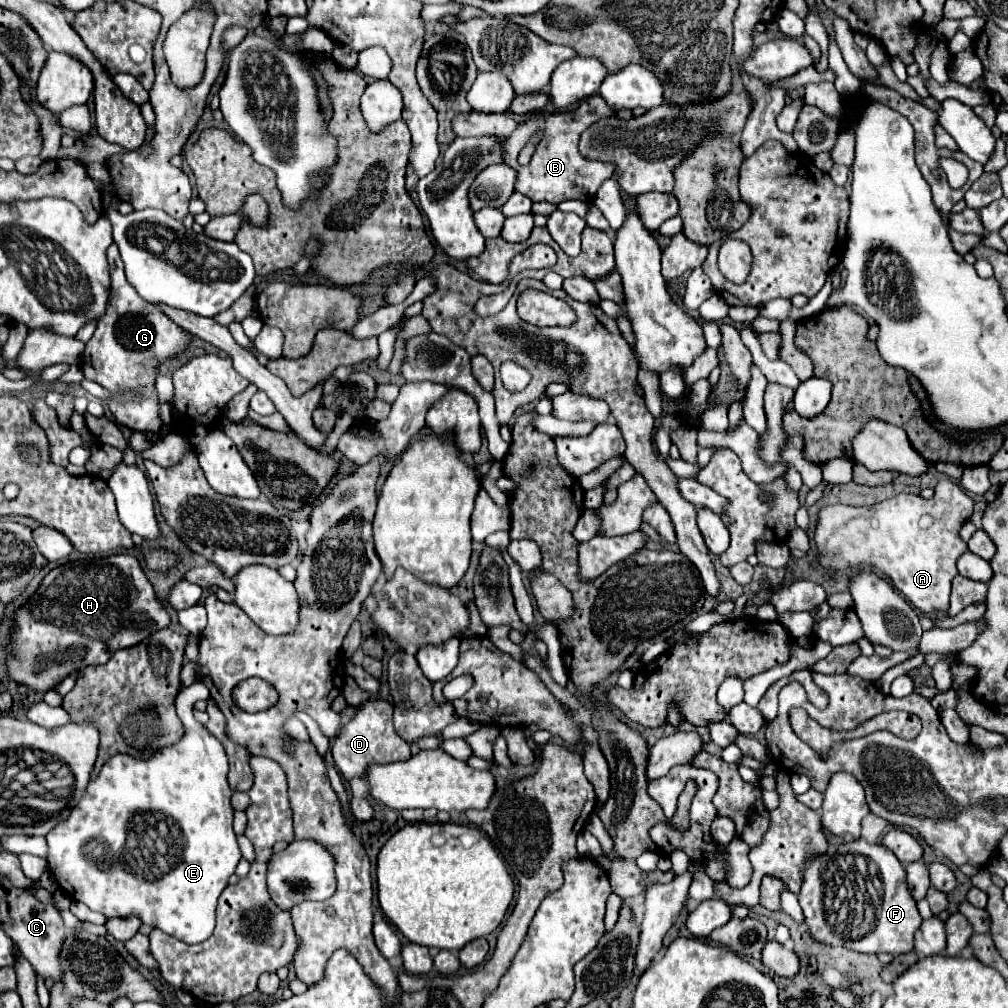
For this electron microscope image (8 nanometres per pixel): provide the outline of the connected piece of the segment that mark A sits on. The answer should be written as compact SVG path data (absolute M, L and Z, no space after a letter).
M942 478L930 500L918 494L898 494L890 500L872 506L822 506L814 530L814 544L818 548L812 568L824 578L832 578L836 572L844 572L852 566L878 568L890 584L920 612L944 612L950 602L952 578L958 574L956 560L968 552L968 544L960 538L960 528L972 518L974 500L950 478Z

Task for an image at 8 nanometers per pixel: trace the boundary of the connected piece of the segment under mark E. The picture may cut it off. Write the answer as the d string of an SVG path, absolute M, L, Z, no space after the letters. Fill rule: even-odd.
M196 680L176 696L178 718L184 724L182 738L172 744L154 750L148 758L130 754L112 756L100 770L98 778L88 784L84 798L70 812L68 820L60 822L46 836L48 840L48 868L56 878L64 894L76 902L84 902L90 910L104 914L106 918L138 916L142 924L160 928L162 932L186 942L200 944L214 930L214 910L218 896L228 886L242 854L232 830L232 790L228 786L228 758L222 744L192 714L194 702L208 700L208 688ZM154 812L164 814L170 820L168 836L160 836L158 830L132 832L130 822L134 816L150 816ZM134 862L154 864L154 872Z

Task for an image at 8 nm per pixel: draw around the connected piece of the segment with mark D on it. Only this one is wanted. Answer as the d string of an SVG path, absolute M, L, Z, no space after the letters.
M370 698L368 702L364 702L358 714L346 726L342 726L342 732L336 736L332 746L332 756L338 772L346 780L364 776L366 766L370 764L390 764L390 762L408 760L410 746L394 732L392 726L392 704L380 698Z

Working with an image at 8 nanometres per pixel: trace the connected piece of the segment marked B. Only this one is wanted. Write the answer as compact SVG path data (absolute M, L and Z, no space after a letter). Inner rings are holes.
M600 94L590 96L588 100L584 100L582 104L578 104L578 108L570 108L566 112L554 112L548 116L538 116L538 118L528 118L522 120L522 128L518 128L518 132L514 132L514 136L510 136L504 142L504 162L516 170L516 182L514 182L514 190L526 194L532 202L552 202L552 204L560 204L564 200L584 200L590 202L598 190L598 186L612 176L614 166L612 164L602 164L602 162L594 162L594 160L586 160L584 156L580 156L578 152L578 138L582 134L584 128L588 128L590 124L594 124L594 120L606 118L618 114L618 118L630 118L632 112L630 110L620 110L614 112L614 108L608 106L606 100L602 100ZM542 130L544 138L536 144L536 150L530 158L528 164L518 164L518 154L520 150L528 144L530 136Z

